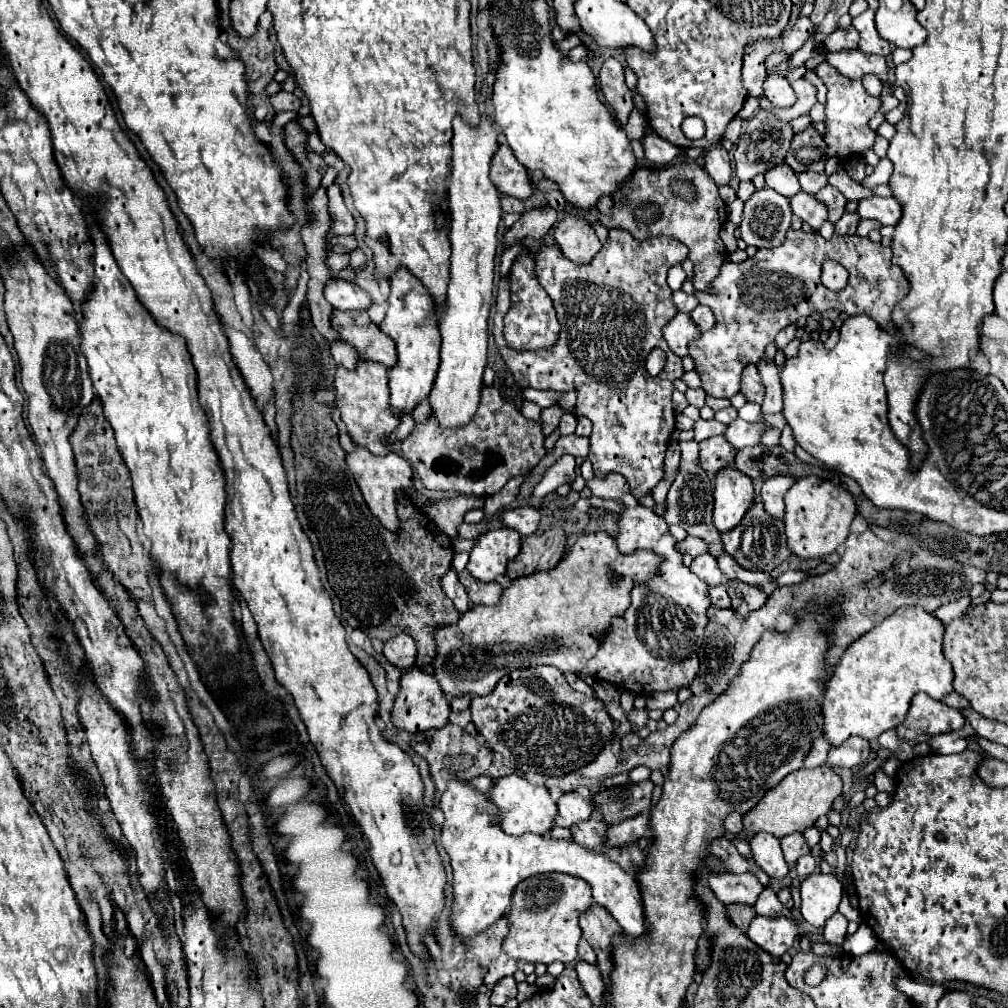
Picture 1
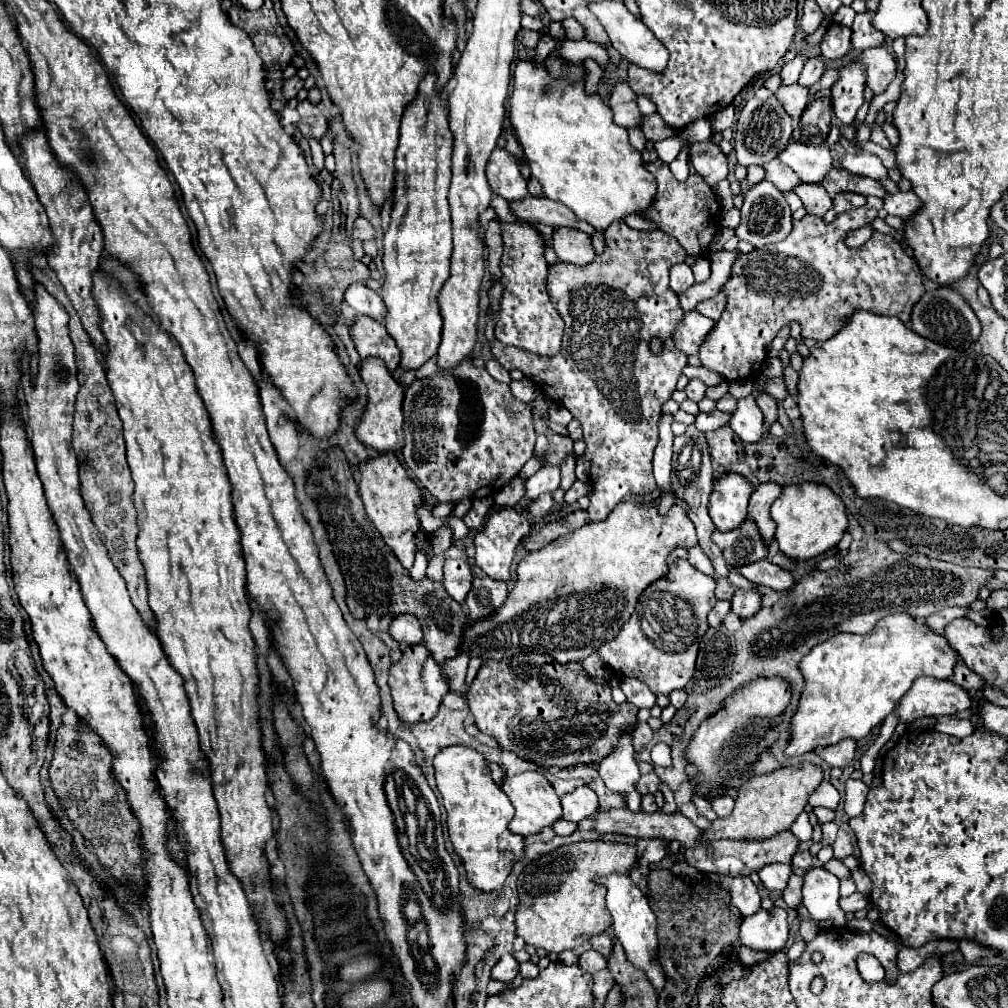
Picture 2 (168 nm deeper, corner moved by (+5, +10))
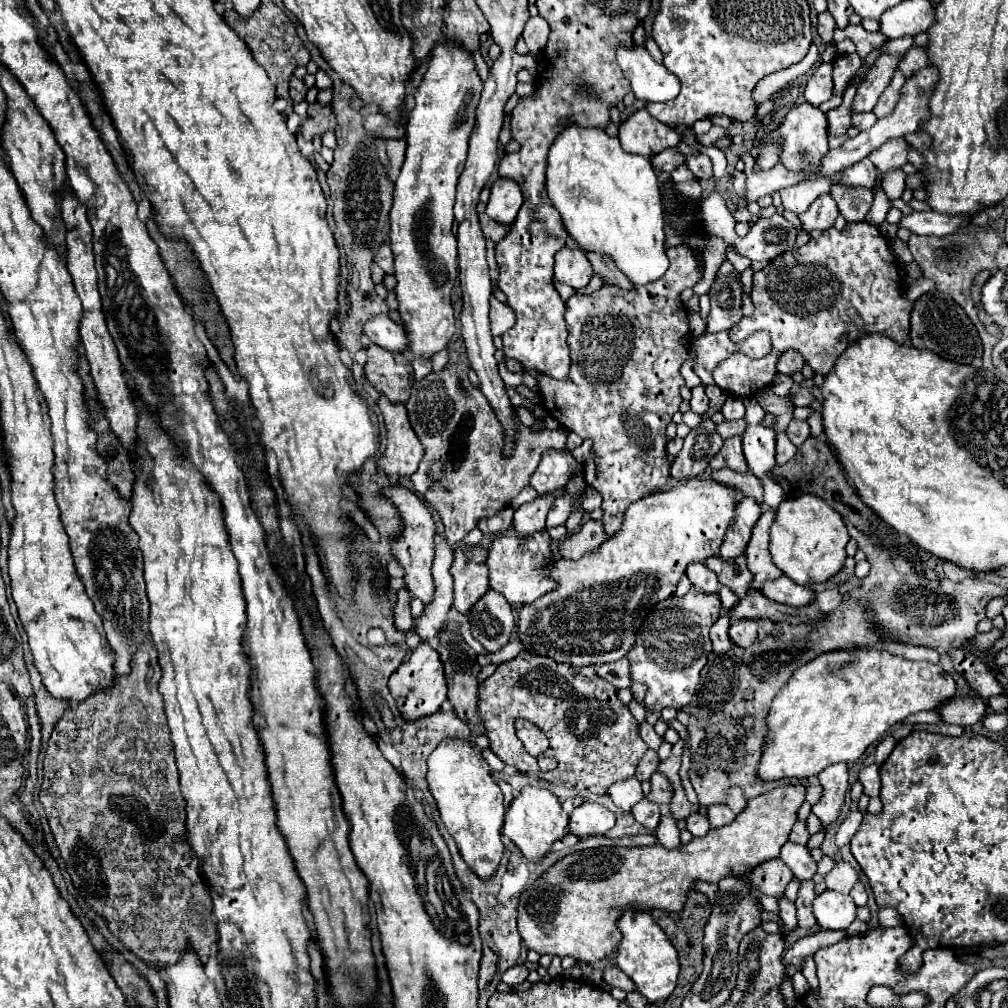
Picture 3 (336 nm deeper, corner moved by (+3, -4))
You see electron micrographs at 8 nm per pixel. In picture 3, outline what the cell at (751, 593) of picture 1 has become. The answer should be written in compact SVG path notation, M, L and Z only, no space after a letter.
M738 620L730 626L730 638L736 646L748 648L756 640L758 622L756 620Z

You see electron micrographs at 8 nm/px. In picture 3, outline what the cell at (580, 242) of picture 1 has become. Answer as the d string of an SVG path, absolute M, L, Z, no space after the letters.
M564 246L556 254L554 276L560 282L570 284L574 290L584 288L590 282L592 274L594 274L592 264L588 262L588 258L584 256L584 252L578 246Z

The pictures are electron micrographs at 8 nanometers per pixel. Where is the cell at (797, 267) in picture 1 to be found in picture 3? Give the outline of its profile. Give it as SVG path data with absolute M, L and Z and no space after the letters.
M862 220L846 224L844 230L824 230L810 238L808 244L780 254L768 266L754 272L754 314L742 318L728 334L732 342L738 342L756 330L766 330L772 336L772 352L762 360L752 360L740 352L730 354L714 368L714 384L730 396L748 398L772 384L776 362L790 348L798 350L814 372L824 376L832 370L836 358L848 346L848 338L854 334L882 332L904 344L910 334L914 302L904 298L902 288L898 260L878 226Z

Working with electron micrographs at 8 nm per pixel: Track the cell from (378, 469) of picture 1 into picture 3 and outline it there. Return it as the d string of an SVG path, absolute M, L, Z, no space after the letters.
M388 486L382 488L380 492L384 498L392 500L392 504L398 508L400 518L402 518L402 532L390 540L390 548L392 548L392 556L396 558L396 562L404 568L404 580L406 580L406 588L412 592L412 596L418 596L422 602L432 598L434 592L434 584L432 584L432 574L430 574L430 566L432 566L432 556L434 556L434 518L430 514L430 510L424 506L424 502L410 492L404 486Z

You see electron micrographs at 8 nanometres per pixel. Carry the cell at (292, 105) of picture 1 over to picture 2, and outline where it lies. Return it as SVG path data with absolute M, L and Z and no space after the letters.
M292 76L288 80L284 80L284 96L286 98L296 98L296 94L300 92L300 88L304 86L304 80L298 76Z

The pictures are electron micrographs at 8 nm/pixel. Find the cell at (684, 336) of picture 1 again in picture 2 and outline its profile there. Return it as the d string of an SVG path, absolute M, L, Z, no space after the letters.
M696 310L686 312L684 320L678 324L678 328L674 332L674 342L676 342L678 350L682 350L684 354L696 356L702 342L706 340L706 334L710 334L712 328L714 328L714 320L702 316Z

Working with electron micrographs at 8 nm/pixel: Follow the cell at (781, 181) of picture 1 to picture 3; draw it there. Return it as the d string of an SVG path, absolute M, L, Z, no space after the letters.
M842 172L830 176L830 178L814 178L814 180L808 180L804 184L796 184L796 186L788 186L788 188L782 188L780 190L780 196L782 196L782 206L784 210L790 210L790 212L804 212L818 196L822 194L828 194L834 180L840 180L842 178Z

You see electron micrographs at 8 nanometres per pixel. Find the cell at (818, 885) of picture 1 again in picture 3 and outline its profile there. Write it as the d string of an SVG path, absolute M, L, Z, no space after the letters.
M824 890L814 898L814 916L822 930L846 930L856 920L856 904L848 894Z

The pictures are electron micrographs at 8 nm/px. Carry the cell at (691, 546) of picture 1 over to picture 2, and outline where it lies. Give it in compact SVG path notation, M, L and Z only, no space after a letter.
M660 496L652 502L620 502L608 520L588 522L580 530L558 538L550 546L544 546L538 552L530 552L520 562L516 586L508 594L502 608L492 618L466 626L462 652L476 656L480 648L478 656L484 662L512 658L516 652L538 652L554 656L560 664L568 664L572 660L582 662L594 650L598 650L600 644L614 640L624 626L624 614L626 622L630 620L642 590L646 590L646 586L658 578L666 578L668 554L678 546L690 548L698 544L694 524L688 518L688 506L682 500L676 500L666 514L658 514L658 504Z

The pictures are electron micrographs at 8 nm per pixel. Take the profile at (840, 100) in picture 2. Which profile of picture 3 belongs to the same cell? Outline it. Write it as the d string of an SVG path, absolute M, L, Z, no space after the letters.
M880 56L876 60L876 64L868 70L866 78L862 80L862 84L856 90L856 98L852 102L852 112L870 112L876 104L876 100L880 98L880 94L884 92L884 88L888 86L888 80L892 78L892 72L898 66L896 56Z

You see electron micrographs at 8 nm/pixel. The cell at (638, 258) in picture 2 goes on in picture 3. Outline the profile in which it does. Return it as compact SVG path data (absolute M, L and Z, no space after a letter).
M684 244L670 248L668 260L670 268L660 280L656 280L656 284L634 286L632 290L624 290L616 284L604 284L594 294L572 294L566 300L564 312L572 358L568 378L558 382L544 374L536 376L544 410L580 438L592 440L594 472L584 472L584 480L590 488L602 494L602 526L608 536L620 528L620 520L628 504L662 490L670 480L664 432L682 404L680 388L684 386L684 378L680 374L680 366L688 360L690 346L690 330L686 322L688 310L680 302L680 292L684 288L694 288L700 276L696 258Z

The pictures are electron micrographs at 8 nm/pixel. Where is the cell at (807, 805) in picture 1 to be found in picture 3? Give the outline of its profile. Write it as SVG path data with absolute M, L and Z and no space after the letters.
M802 784L778 786L766 794L748 800L748 806L736 816L732 824L714 828L702 838L692 838L692 842L682 848L666 850L660 844L644 848L594 848L594 850L574 852L558 860L520 896L518 932L524 944L530 950L536 950L538 954L548 954L558 958L572 956L578 964L592 964L596 960L606 958L616 950L616 944L620 942L616 918L620 916L622 910L626 908L638 908L638 910L662 908L668 912L680 910L686 900L686 892L692 888L694 880L718 882L730 874L744 874L752 870L756 864L776 858L782 846L788 842L792 826L798 820L798 810L804 802L804 796L806 796L806 786Z

